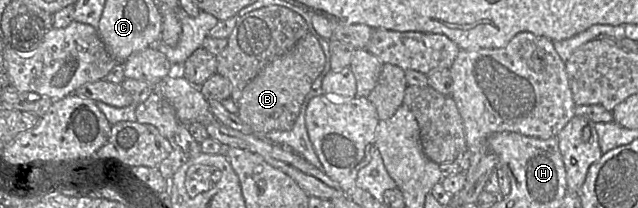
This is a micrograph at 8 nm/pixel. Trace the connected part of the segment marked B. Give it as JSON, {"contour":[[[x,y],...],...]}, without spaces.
{"contour":[[[308,33],[287,53],[266,66],[242,91],[239,98],[239,118],[248,124],[255,135],[293,128],[305,96],[316,79],[323,79],[331,70],[327,40]]]}

